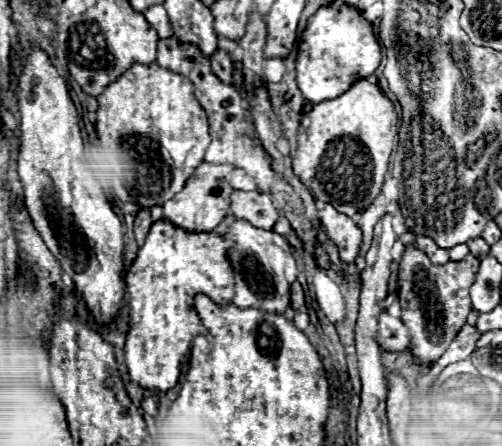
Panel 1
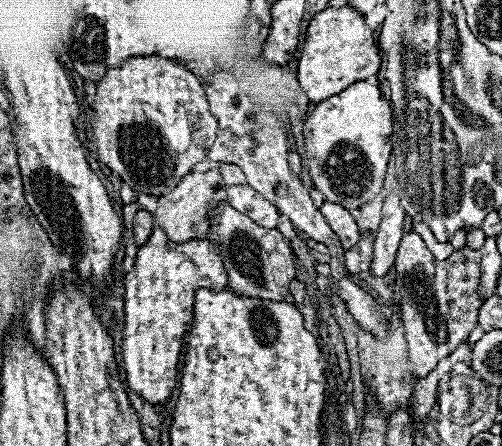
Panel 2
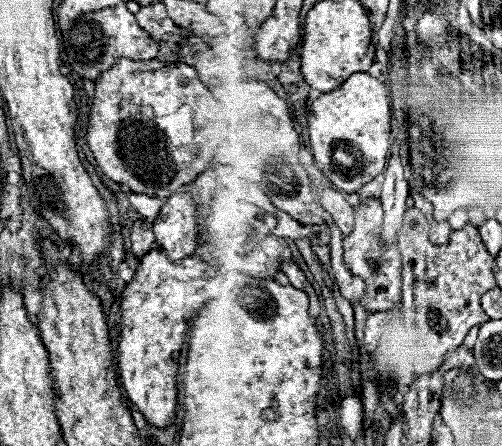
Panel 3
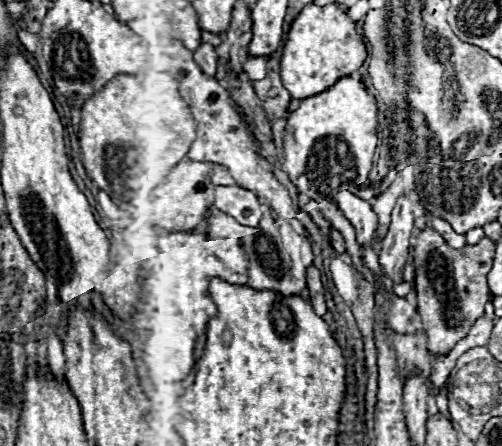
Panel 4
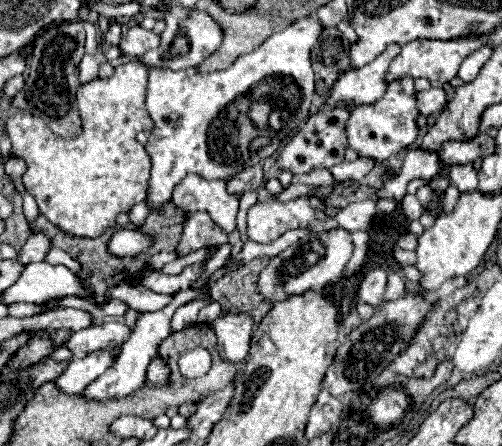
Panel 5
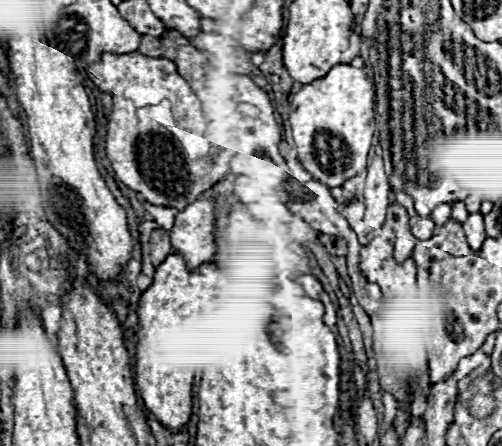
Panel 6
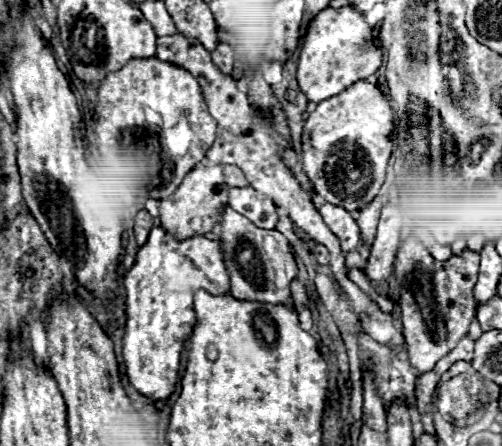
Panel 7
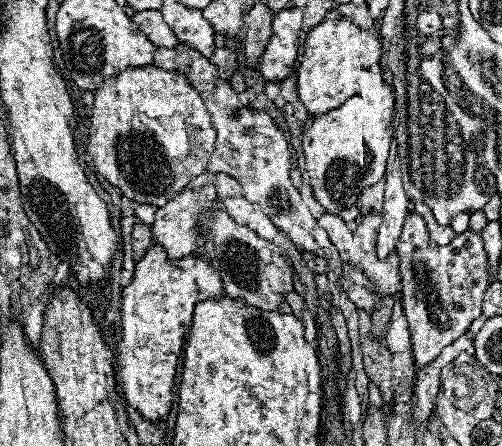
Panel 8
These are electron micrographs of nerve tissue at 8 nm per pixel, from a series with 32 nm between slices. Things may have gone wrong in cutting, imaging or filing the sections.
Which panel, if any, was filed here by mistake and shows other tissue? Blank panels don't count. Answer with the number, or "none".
5

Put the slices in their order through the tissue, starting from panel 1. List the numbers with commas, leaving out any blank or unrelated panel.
1, 4, 7, 2, 8, 6, 3

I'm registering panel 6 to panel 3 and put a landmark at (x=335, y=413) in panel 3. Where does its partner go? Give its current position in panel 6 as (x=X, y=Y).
(x=353, y=421)

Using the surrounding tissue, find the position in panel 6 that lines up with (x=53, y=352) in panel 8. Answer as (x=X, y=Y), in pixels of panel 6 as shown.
(x=72, y=357)

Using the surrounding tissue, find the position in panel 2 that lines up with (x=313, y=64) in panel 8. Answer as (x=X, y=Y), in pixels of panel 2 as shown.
(x=315, y=51)

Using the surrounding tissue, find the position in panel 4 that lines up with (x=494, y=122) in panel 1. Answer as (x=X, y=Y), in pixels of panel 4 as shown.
(x=478, y=119)

